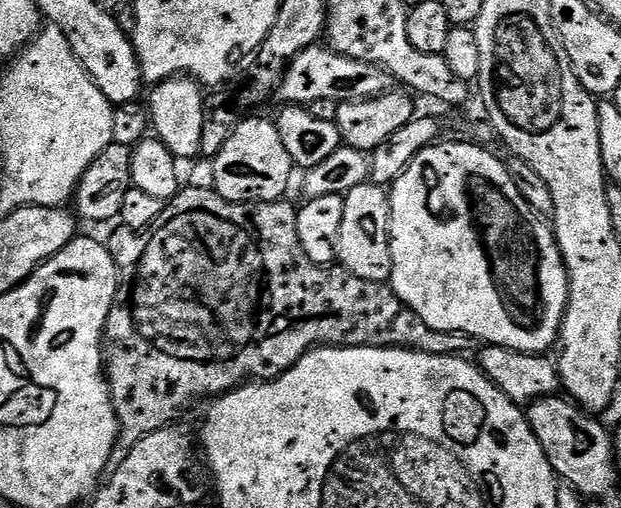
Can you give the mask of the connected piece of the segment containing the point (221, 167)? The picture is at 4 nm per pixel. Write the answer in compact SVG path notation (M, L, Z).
M245 117L234 128L234 132L222 144L221 150L214 159L214 189L227 202L279 202L285 197L288 185L292 182L294 167L290 160L290 152L282 144L282 136L278 136L275 121L264 118Z

